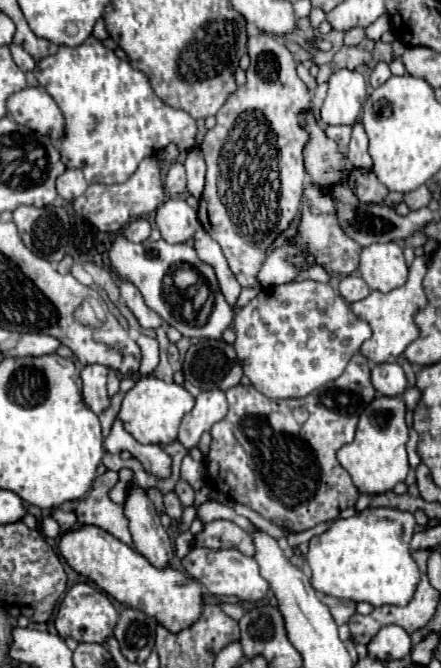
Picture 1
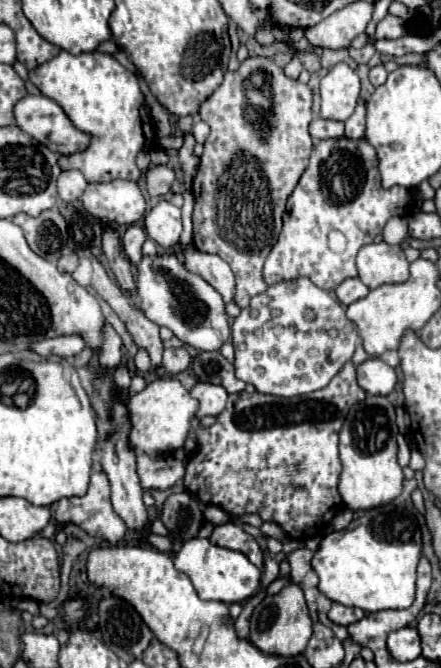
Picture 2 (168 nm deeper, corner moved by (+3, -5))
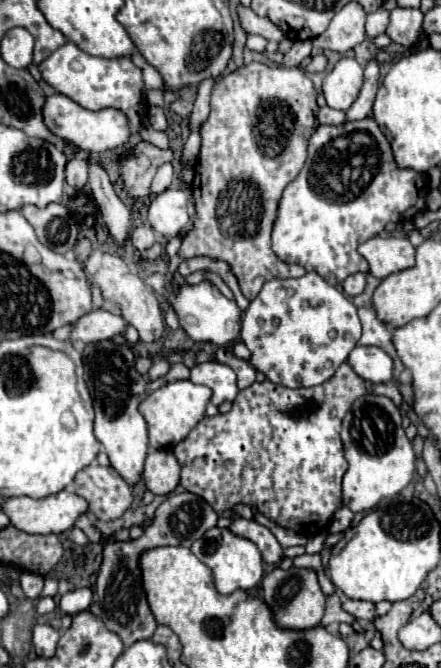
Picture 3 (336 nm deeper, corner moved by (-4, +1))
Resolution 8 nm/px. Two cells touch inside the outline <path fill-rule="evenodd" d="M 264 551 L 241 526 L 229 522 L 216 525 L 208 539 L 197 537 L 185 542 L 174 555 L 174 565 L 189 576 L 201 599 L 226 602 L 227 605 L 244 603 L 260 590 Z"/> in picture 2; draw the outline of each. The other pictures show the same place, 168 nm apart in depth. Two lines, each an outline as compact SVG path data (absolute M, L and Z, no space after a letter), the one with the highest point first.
M229 522L221 526L216 525L208 540L216 544L216 546L243 552L259 570L264 569L265 549L262 549L257 540L248 534L241 526L237 525L237 523Z
M193 538L183 544L181 550L174 555L174 565L186 576L189 576L197 594L203 600L244 603L260 590L262 570L251 563L243 552L216 546L206 538Z

